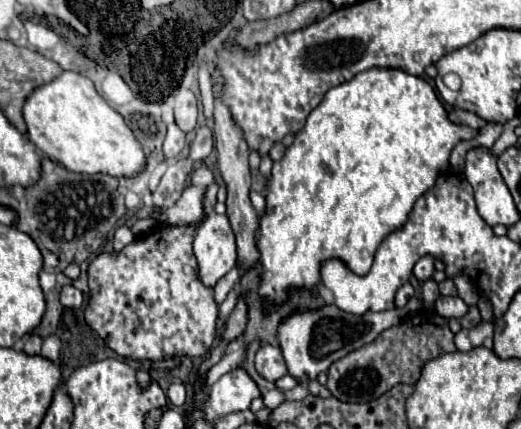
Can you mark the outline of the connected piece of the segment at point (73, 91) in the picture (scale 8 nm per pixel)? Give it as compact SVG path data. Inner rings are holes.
M63 71L45 85L39 85L23 103L23 119L27 125L27 137L35 147L42 151L45 159L57 161L75 173L109 173L113 177L133 177L145 165L145 155L131 129L125 125L123 117L107 105L107 101L95 91L91 79L83 77L77 71Z

